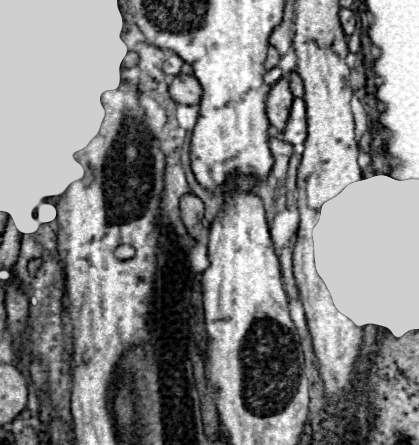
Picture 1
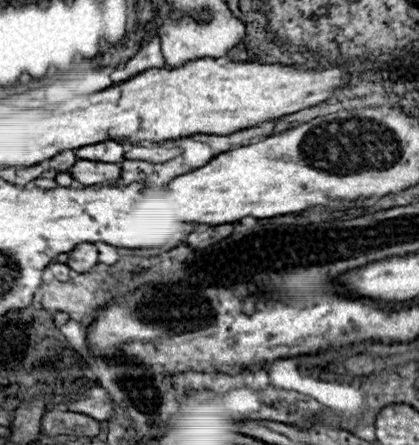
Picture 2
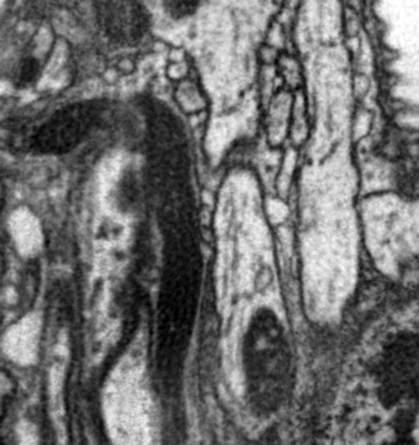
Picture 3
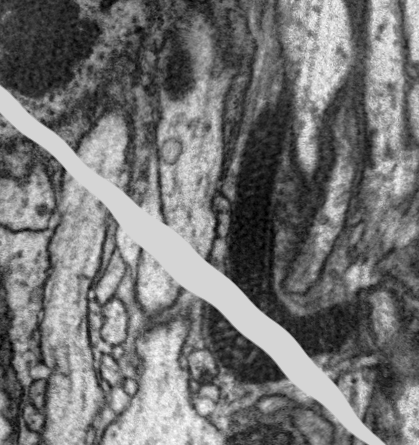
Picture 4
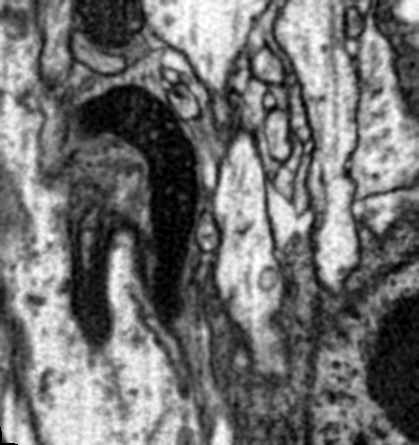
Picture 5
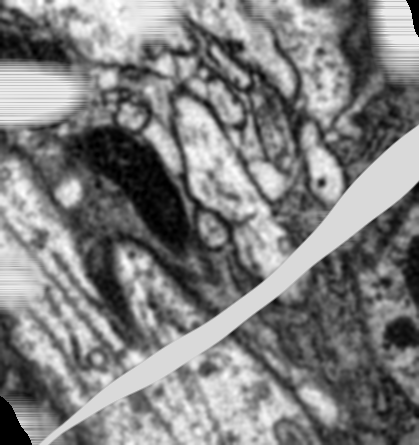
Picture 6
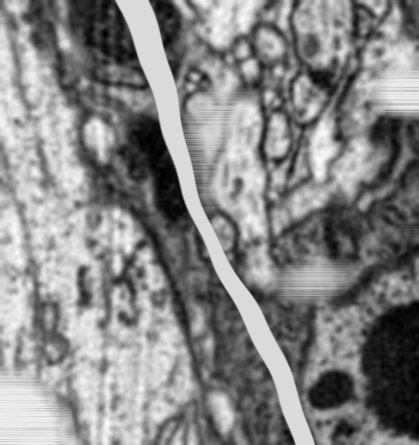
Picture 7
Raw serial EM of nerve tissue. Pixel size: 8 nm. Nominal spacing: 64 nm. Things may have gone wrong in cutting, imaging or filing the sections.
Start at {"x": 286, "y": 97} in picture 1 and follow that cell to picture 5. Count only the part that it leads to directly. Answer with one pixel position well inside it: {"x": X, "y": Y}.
{"x": 277, "y": 127}

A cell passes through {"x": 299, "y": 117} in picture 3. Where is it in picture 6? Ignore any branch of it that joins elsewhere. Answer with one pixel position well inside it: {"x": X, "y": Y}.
{"x": 240, "y": 75}

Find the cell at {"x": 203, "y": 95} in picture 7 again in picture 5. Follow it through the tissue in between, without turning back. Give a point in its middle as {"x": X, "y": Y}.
{"x": 186, "y": 105}

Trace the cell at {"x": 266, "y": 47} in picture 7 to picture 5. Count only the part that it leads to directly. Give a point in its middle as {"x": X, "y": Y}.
{"x": 266, "y": 68}

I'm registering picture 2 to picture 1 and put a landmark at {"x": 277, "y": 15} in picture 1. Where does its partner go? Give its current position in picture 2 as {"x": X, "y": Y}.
{"x": 0, "y": 179}

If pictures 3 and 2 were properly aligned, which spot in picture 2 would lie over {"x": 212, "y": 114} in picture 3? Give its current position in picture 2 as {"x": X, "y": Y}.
{"x": 100, "y": 236}

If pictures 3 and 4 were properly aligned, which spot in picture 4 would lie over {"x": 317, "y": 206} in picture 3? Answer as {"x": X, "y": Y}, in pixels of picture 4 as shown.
{"x": 90, "y": 232}

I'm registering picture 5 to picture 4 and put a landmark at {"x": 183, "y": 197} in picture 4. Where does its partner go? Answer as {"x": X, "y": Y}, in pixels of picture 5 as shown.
{"x": 248, "y": 240}

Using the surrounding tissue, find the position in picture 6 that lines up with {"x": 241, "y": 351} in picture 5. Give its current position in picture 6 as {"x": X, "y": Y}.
{"x": 303, "y": 335}

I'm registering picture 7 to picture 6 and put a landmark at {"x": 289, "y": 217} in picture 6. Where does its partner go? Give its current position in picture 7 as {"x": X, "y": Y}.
{"x": 290, "y": 261}

